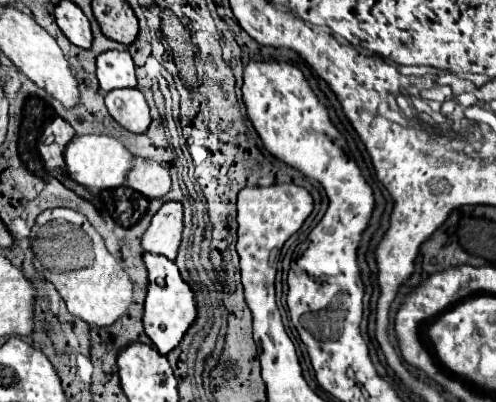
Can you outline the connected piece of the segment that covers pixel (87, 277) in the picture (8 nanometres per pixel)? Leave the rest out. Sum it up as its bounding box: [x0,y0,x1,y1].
[50,233,132,327]

